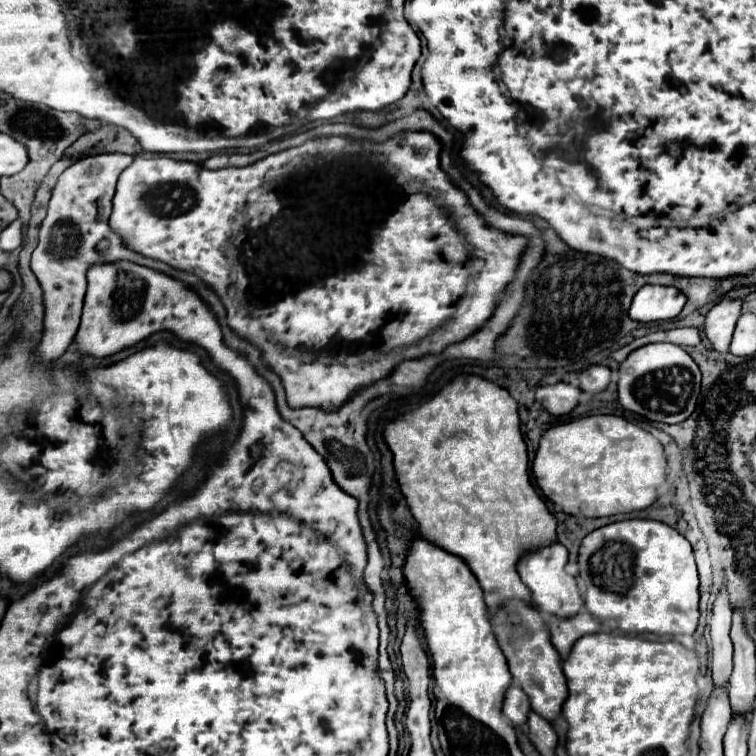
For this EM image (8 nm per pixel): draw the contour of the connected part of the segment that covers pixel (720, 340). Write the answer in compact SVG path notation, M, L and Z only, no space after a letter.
M722 299L706 315L704 333L710 339L710 343L722 353L728 351L732 331L740 317L740 309L742 309L742 299Z

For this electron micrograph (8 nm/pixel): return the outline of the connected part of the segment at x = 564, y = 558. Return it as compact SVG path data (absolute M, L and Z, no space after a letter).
M556 543L554 547L546 547L540 553L538 551L528 553L518 563L518 573L520 573L522 581L530 587L538 611L548 613L548 615L556 615L556 617L564 617L564 619L574 617L584 605L580 591L578 591L578 585L576 585L576 579L570 573L566 573L566 569L564 569L566 563L568 563L568 551L560 543Z

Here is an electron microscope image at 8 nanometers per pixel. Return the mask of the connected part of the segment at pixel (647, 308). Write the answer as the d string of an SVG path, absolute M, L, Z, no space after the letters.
M644 285L632 299L628 315L634 321L662 321L676 317L686 303L680 289L670 285Z

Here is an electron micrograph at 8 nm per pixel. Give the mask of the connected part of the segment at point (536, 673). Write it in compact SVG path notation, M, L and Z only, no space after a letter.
M510 601L510 605L502 607L496 615L490 615L496 639L508 659L510 673L514 681L524 689L530 699L530 707L534 713L544 717L546 721L556 721L562 715L562 703L568 697L566 679L560 665L560 655L554 651L550 643L550 635L546 631L546 623L540 613L520 601Z

